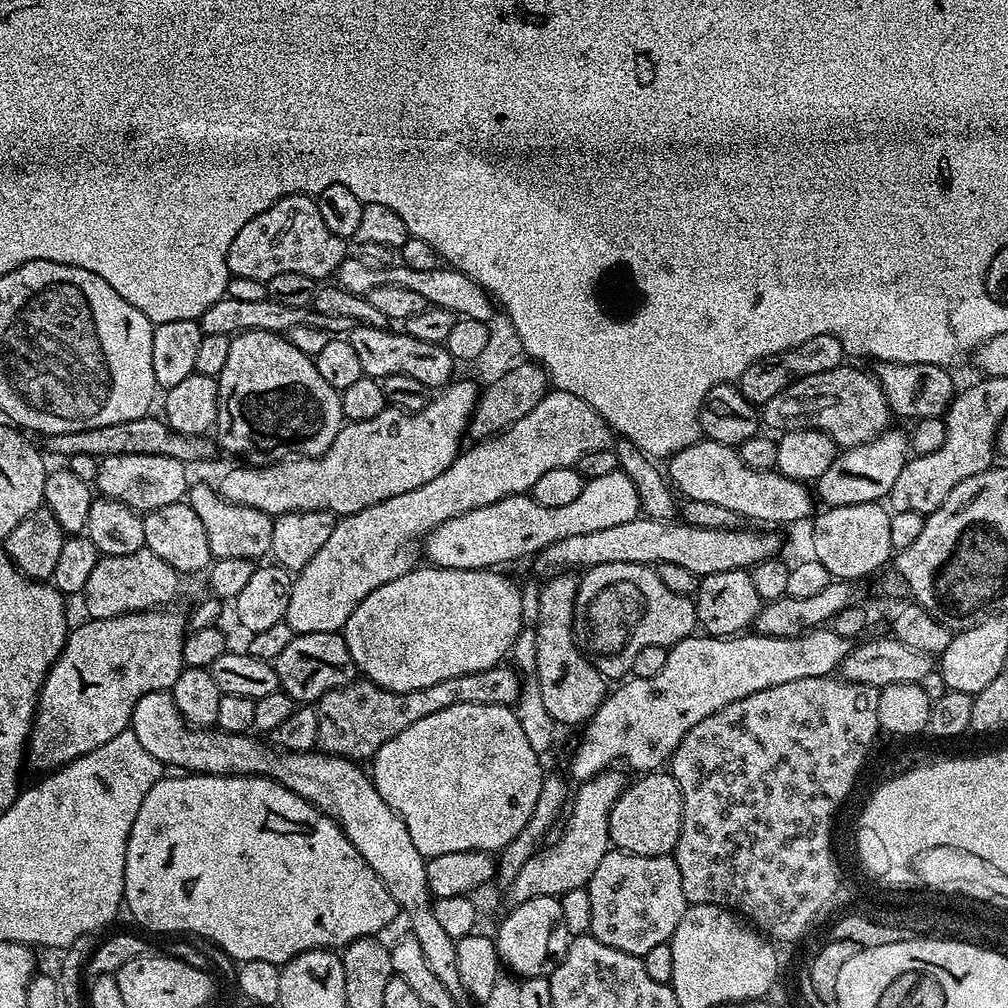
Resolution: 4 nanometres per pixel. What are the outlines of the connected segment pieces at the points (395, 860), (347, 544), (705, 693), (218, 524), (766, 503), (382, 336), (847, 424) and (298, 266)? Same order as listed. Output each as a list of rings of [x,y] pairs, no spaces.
[[[171,691],[151,692],[138,698],[130,731],[138,738],[138,742],[142,742],[142,746],[165,766],[172,763],[176,767],[173,769],[187,770],[192,774],[266,776],[286,786],[303,800],[308,800],[321,812],[327,812],[340,825],[340,829],[358,850],[358,854],[362,854],[370,870],[379,874],[396,905],[403,911],[404,908],[408,911],[408,920],[412,923],[411,935],[418,938],[430,970],[434,970],[434,974],[442,978],[446,990],[450,990],[457,1002],[465,999],[466,993],[456,961],[456,941],[450,938],[450,934],[446,934],[446,930],[442,930],[429,904],[426,857],[418,854],[410,833],[406,830],[406,822],[402,822],[402,818],[398,818],[398,814],[390,810],[390,806],[386,806],[371,775],[365,769],[363,772],[360,769],[363,767],[357,761],[347,760],[344,756],[332,756],[319,750],[271,752],[262,741],[255,740],[260,739],[255,735],[230,732],[215,726],[193,726],[172,701]]]
[[[545,392],[542,402],[538,402],[538,406],[534,406],[530,414],[518,418],[518,422],[487,440],[473,443],[473,448],[465,447],[456,457],[456,461],[446,466],[446,470],[442,470],[438,478],[430,478],[426,486],[418,486],[418,490],[406,490],[406,494],[386,498],[374,506],[366,506],[366,510],[339,517],[330,538],[322,545],[322,550],[318,550],[318,554],[314,554],[314,558],[306,562],[301,572],[295,573],[290,590],[290,606],[286,606],[284,620],[296,634],[340,632],[346,618],[354,614],[358,602],[362,602],[366,594],[378,590],[378,586],[386,586],[386,582],[394,582],[394,578],[417,567],[418,545],[439,524],[450,518],[458,518],[458,514],[466,514],[466,510],[490,506],[490,502],[498,502],[507,496],[531,493],[534,482],[538,482],[542,474],[575,466],[582,454],[609,447],[614,440],[612,436],[613,429],[608,427],[608,421],[602,418],[598,410],[594,410],[592,404],[587,404],[582,398],[569,392]]]
[[[821,626],[811,630],[805,630],[798,636],[783,636],[782,638],[774,638],[773,636],[761,636],[759,634],[741,634],[738,636],[710,636],[707,634],[693,634],[687,636],[684,640],[679,640],[676,644],[668,648],[668,657],[665,665],[658,674],[652,678],[628,678],[623,681],[624,684],[620,689],[609,691],[604,701],[600,703],[598,711],[592,715],[586,727],[583,729],[584,737],[580,740],[580,745],[576,748],[576,753],[572,756],[572,776],[571,779],[576,782],[583,782],[594,778],[600,772],[607,772],[613,767],[612,764],[617,760],[625,769],[637,768],[637,773],[647,774],[653,770],[659,769],[663,762],[671,761],[672,754],[676,747],[682,742],[682,738],[686,738],[686,734],[690,730],[694,730],[694,726],[698,726],[698,722],[702,722],[702,718],[710,718],[710,714],[714,714],[718,710],[722,710],[722,706],[730,706],[730,702],[738,702],[738,698],[750,698],[750,694],[758,694],[758,690],[766,690],[770,686],[782,686],[782,682],[794,682],[794,678],[818,678],[819,676],[831,676],[843,665],[844,659],[852,652],[854,647],[853,641],[849,637],[832,631],[831,627]]]
[[[193,483],[186,493],[186,502],[202,518],[202,527],[206,530],[206,542],[210,542],[210,550],[217,560],[222,558],[246,558],[253,562],[259,556],[267,557],[272,551],[273,517],[262,510],[251,508],[245,504],[236,504],[220,495],[215,487],[208,484]]]
[[[701,438],[693,444],[681,446],[677,452],[673,452],[671,456],[667,457],[666,464],[668,464],[667,479],[681,497],[698,502],[714,502],[717,506],[726,506],[726,510],[734,510],[745,521],[761,520],[764,523],[761,525],[776,526],[772,524],[792,524],[795,520],[804,519],[807,521],[813,515],[814,492],[805,481],[786,478],[775,470],[754,470],[742,462],[739,451],[733,445]]]
[[[357,323],[352,331],[347,333],[346,339],[350,346],[358,353],[358,360],[362,362],[365,376],[383,378],[388,375],[409,375],[425,385],[428,390],[439,390],[453,379],[452,355],[443,344],[424,342],[422,338],[414,338],[410,333],[397,330],[397,332],[383,332],[372,324]]]
[[[841,366],[834,370],[826,370],[793,380],[781,392],[774,394],[774,398],[770,398],[770,402],[762,405],[763,423],[767,427],[769,424],[770,427],[780,428],[779,430],[784,432],[793,432],[795,428],[822,430],[841,449],[870,442],[879,432],[889,427],[890,409],[875,375],[871,371],[859,372],[856,368],[848,367]]]
[[[308,194],[284,196],[270,210],[262,210],[238,234],[228,247],[228,271],[232,276],[267,282],[278,274],[302,274],[315,282],[331,277],[349,255],[345,237],[334,234],[318,214],[315,199]]]

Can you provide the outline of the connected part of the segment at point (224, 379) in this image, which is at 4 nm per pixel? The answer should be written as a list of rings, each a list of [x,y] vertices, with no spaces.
[[[250,330],[249,332],[238,332],[232,337],[230,355],[226,358],[226,366],[222,369],[222,374],[218,377],[218,394],[220,395],[220,401],[218,402],[218,418],[216,419],[216,427],[214,429],[215,439],[218,441],[218,444],[218,439],[220,439],[220,444],[226,451],[233,452],[236,456],[241,456],[244,459],[241,461],[247,462],[252,466],[279,464],[281,460],[298,456],[321,456],[330,446],[330,442],[334,442],[334,438],[338,438],[340,429],[346,423],[344,411],[342,410],[342,402],[340,401],[340,393],[337,392],[334,386],[330,386],[330,382],[323,380],[322,374],[318,374],[318,366],[316,365],[315,359],[302,354],[302,350],[298,350],[298,346],[294,346],[288,341],[287,335],[279,332]]]

